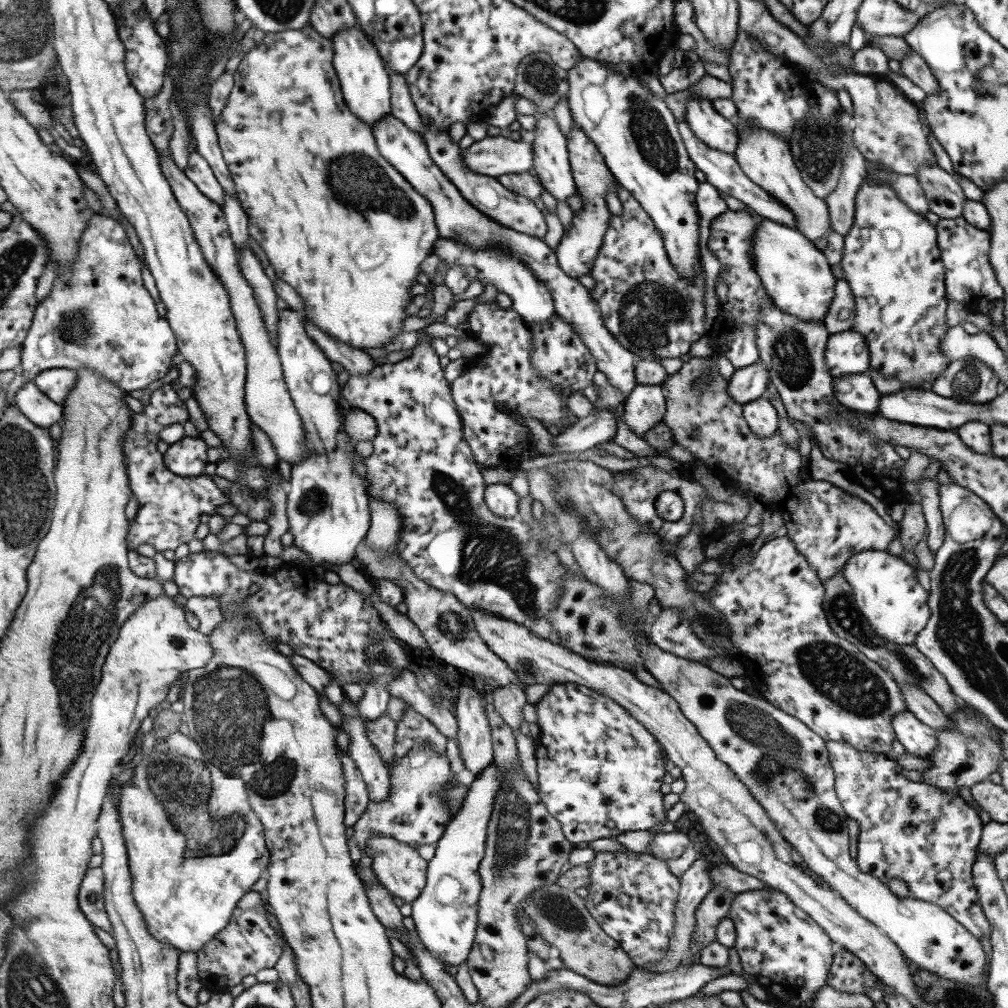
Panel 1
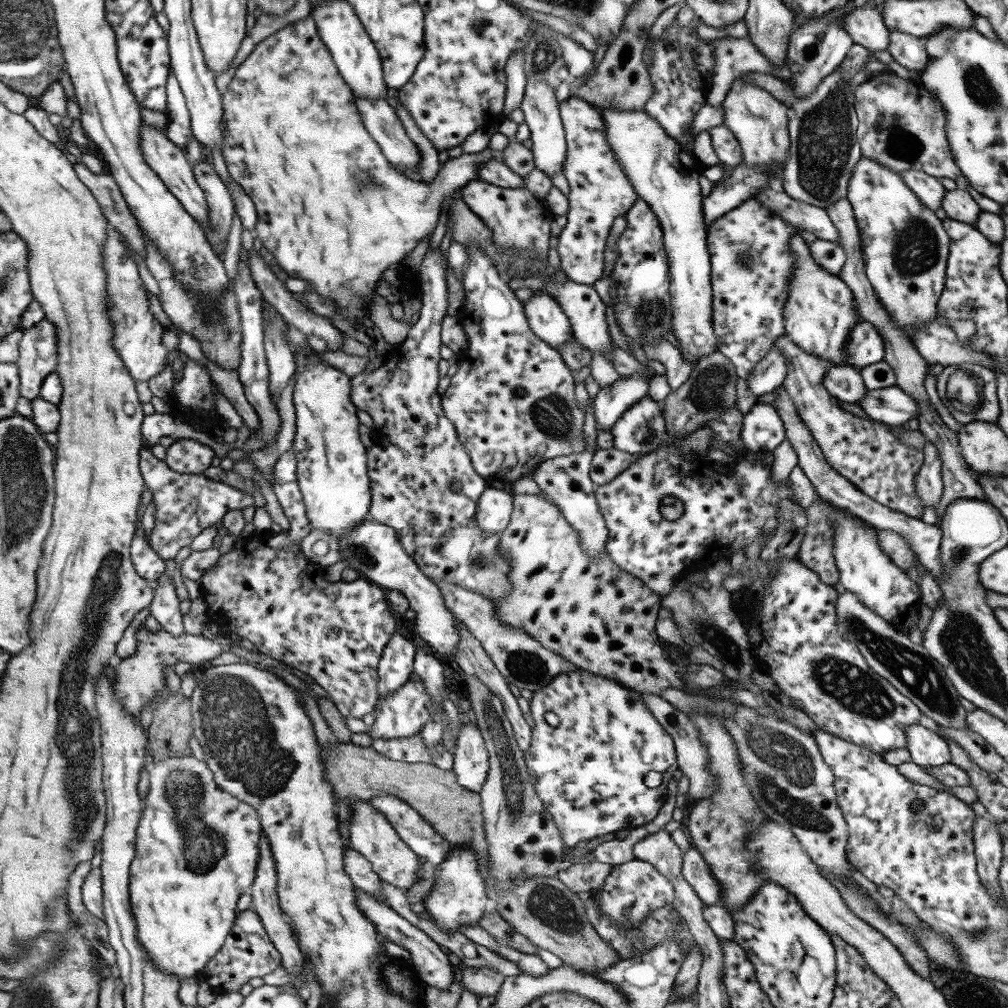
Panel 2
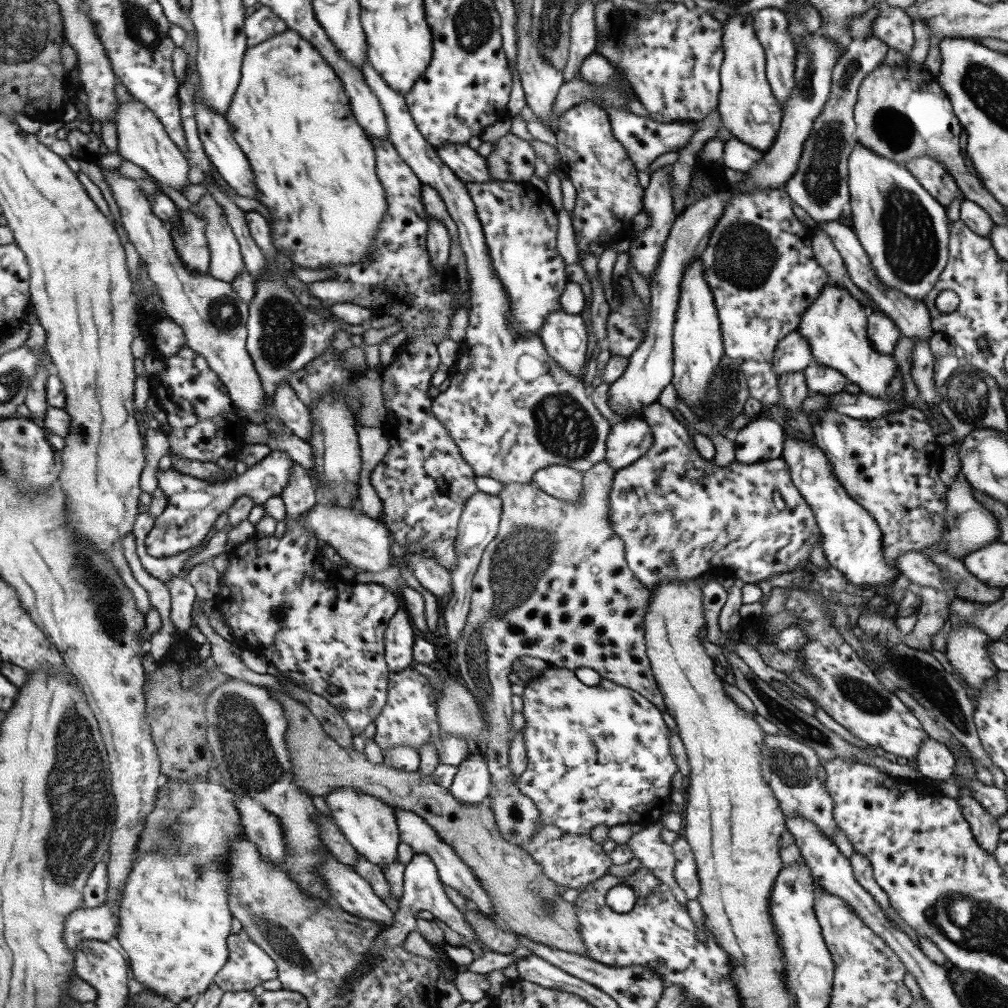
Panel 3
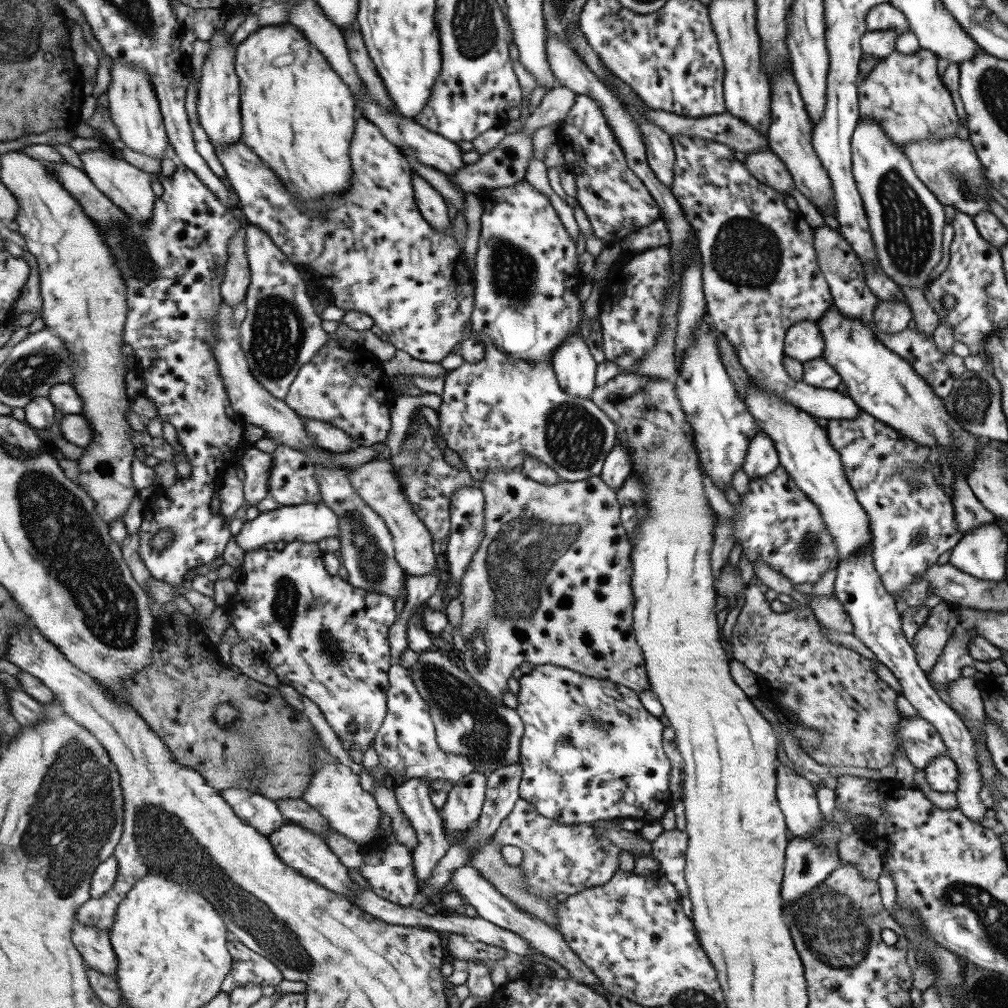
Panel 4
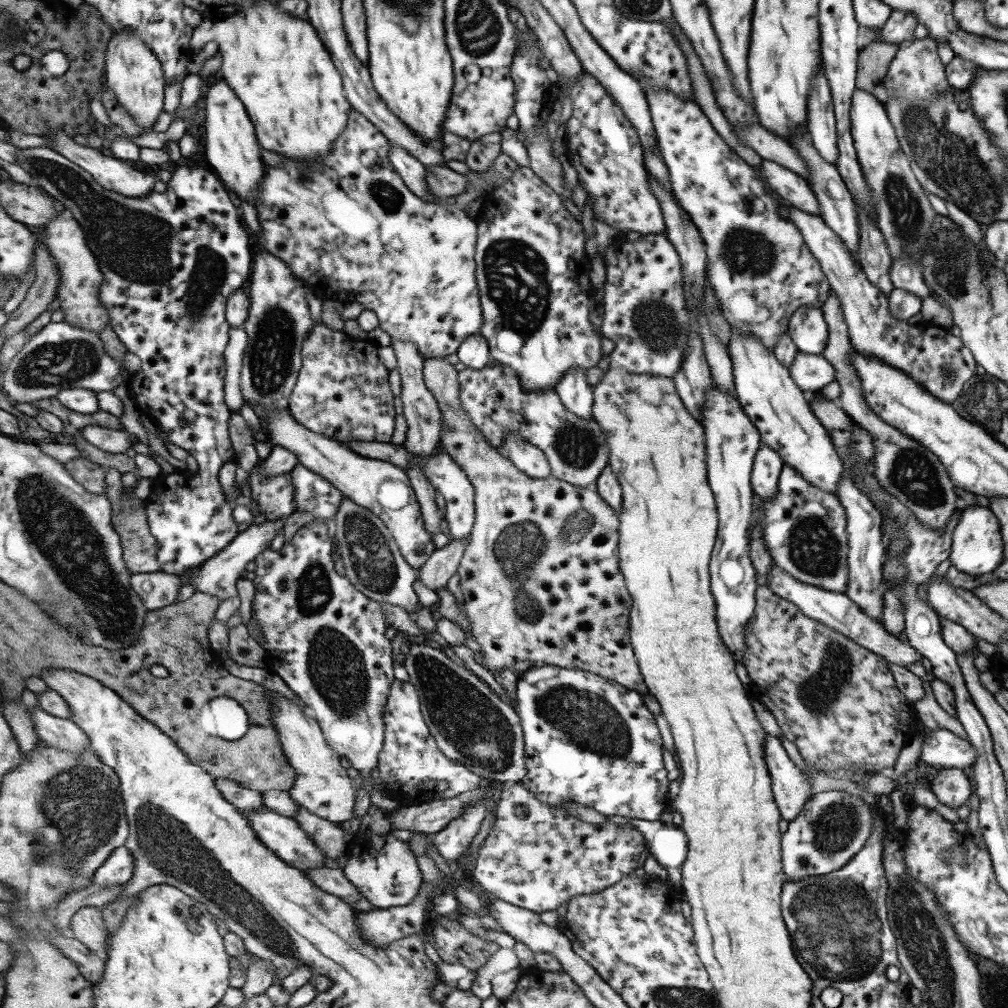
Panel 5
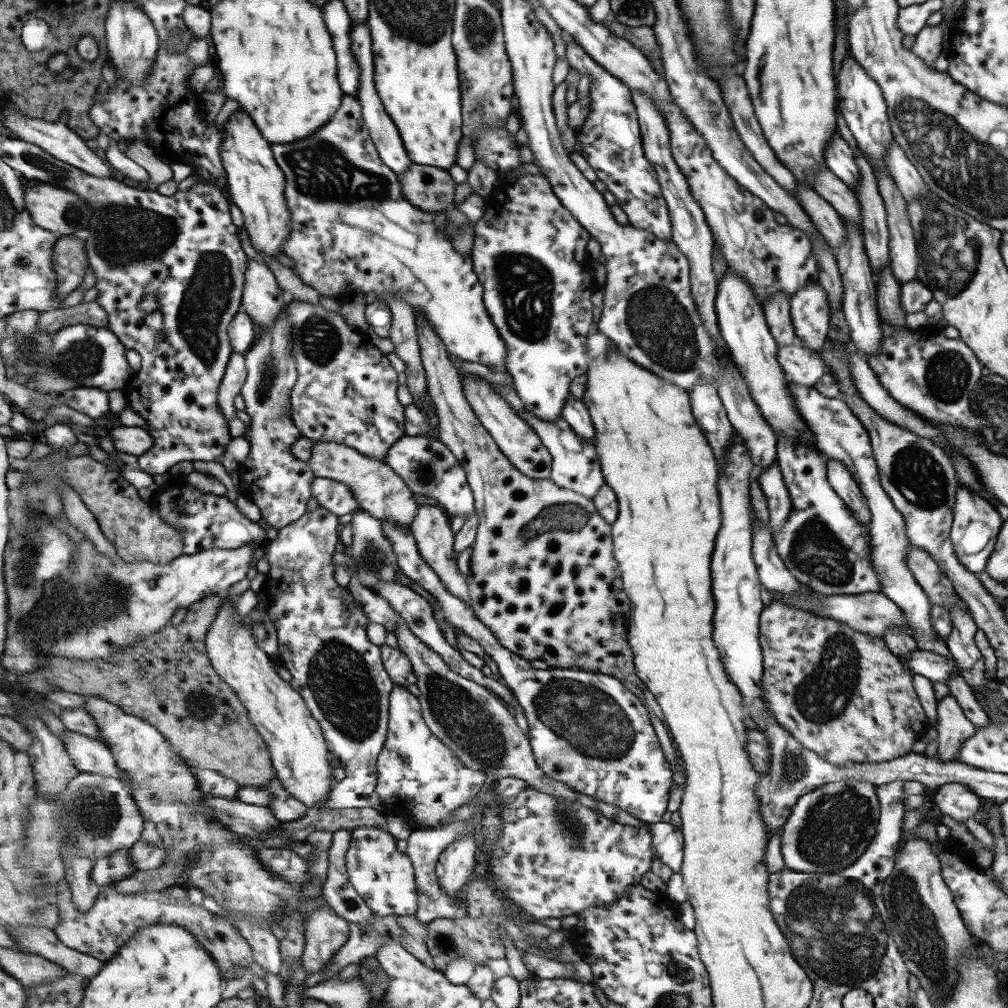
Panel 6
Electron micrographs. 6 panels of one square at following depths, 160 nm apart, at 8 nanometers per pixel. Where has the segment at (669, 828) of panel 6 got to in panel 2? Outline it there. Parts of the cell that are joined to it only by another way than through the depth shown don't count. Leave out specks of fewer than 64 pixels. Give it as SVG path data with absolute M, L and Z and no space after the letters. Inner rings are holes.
M692 846L682 853L681 874L685 882L691 886L703 906L719 905L722 900L722 888L718 880L711 874L709 865Z

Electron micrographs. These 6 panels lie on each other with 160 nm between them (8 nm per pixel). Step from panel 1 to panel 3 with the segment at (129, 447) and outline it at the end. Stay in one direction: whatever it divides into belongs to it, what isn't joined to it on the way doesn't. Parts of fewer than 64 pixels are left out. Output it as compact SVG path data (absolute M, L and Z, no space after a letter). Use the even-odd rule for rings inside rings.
M272 451L244 474L234 476L225 481L209 484L207 480L181 474L173 467L167 470L159 468L157 472L159 489L167 496L166 509L156 518L153 530L148 534L146 547L151 556L166 558L189 550L198 544L213 528L213 524L224 513L228 512L237 500L249 496L255 505L261 507L269 498L279 497L287 490L295 461L285 451Z

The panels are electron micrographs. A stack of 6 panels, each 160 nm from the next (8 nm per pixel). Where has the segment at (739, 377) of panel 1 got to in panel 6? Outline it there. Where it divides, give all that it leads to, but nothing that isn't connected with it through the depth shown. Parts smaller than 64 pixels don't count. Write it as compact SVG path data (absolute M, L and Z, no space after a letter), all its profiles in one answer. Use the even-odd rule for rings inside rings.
M818 279L800 288L789 299L789 314L798 343L802 342L810 350L820 350L827 341L830 312Z

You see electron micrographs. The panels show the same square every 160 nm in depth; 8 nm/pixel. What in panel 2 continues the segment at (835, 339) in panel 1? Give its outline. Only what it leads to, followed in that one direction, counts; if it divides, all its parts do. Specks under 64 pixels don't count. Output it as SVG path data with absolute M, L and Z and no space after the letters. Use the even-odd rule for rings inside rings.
M861 320L849 331L844 344L844 362L856 370L869 366L882 360L883 347L883 341L874 326Z

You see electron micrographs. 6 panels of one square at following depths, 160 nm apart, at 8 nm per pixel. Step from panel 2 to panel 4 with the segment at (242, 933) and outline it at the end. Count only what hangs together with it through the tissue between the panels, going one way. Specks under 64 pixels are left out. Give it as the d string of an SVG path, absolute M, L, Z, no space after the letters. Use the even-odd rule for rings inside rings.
M238 940L230 942L230 954L234 958L234 969L225 978L222 990L231 992L241 986L254 983L263 986L277 986L283 977L281 970L266 956L253 952Z

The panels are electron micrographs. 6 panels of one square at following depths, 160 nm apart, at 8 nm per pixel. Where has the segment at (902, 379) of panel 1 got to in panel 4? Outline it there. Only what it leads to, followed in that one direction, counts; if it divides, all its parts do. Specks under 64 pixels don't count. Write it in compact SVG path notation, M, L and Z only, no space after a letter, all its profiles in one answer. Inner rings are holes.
M859 116L856 122L854 131L850 138L850 163L851 163L851 174L855 181L857 192L859 193L863 210L865 211L865 219L869 223L869 232L871 240L874 246L876 259L878 260L878 266L882 269L883 274L890 278L898 286L915 286L917 288L924 288L928 281L931 270L935 268L935 265L941 260L941 234L943 226L947 224L947 220L943 215L943 205L931 194L931 191L915 176L910 162L907 157L897 148L880 129L880 126L866 116Z

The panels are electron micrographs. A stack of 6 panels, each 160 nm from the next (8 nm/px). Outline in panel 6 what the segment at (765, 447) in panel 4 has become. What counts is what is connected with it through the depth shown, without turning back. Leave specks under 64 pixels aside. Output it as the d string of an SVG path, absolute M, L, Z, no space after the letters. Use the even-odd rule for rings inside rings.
M777 464L761 470L756 481L765 497L769 517L768 528L773 534L787 520L791 509L791 499L789 499Z

